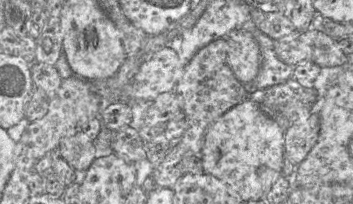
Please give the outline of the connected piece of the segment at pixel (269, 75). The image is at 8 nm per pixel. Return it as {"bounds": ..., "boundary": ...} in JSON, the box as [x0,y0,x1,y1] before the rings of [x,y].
{"bounds":[245,28,294,91],"boundary":[[[257,28],[251,30],[258,43],[261,65],[256,78],[245,85],[250,91],[257,91],[286,82],[293,77],[294,67],[282,62],[275,53],[274,41]]]}

